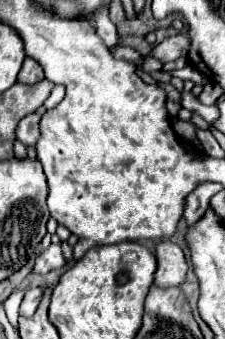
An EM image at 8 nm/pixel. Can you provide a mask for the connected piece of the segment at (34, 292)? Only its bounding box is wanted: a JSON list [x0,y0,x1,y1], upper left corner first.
[20,287,44,315]

